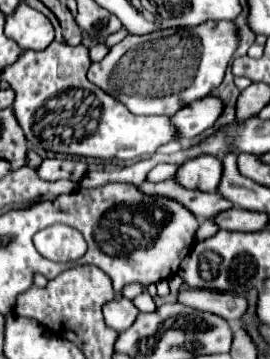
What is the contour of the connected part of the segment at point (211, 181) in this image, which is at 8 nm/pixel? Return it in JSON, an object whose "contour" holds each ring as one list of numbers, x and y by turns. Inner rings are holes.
{"contour":[[199,156,199,158,187,160,181,166,181,170,175,178,185,188,203,190,203,192,217,192,221,176,223,176,221,158,217,158,217,156]]}

